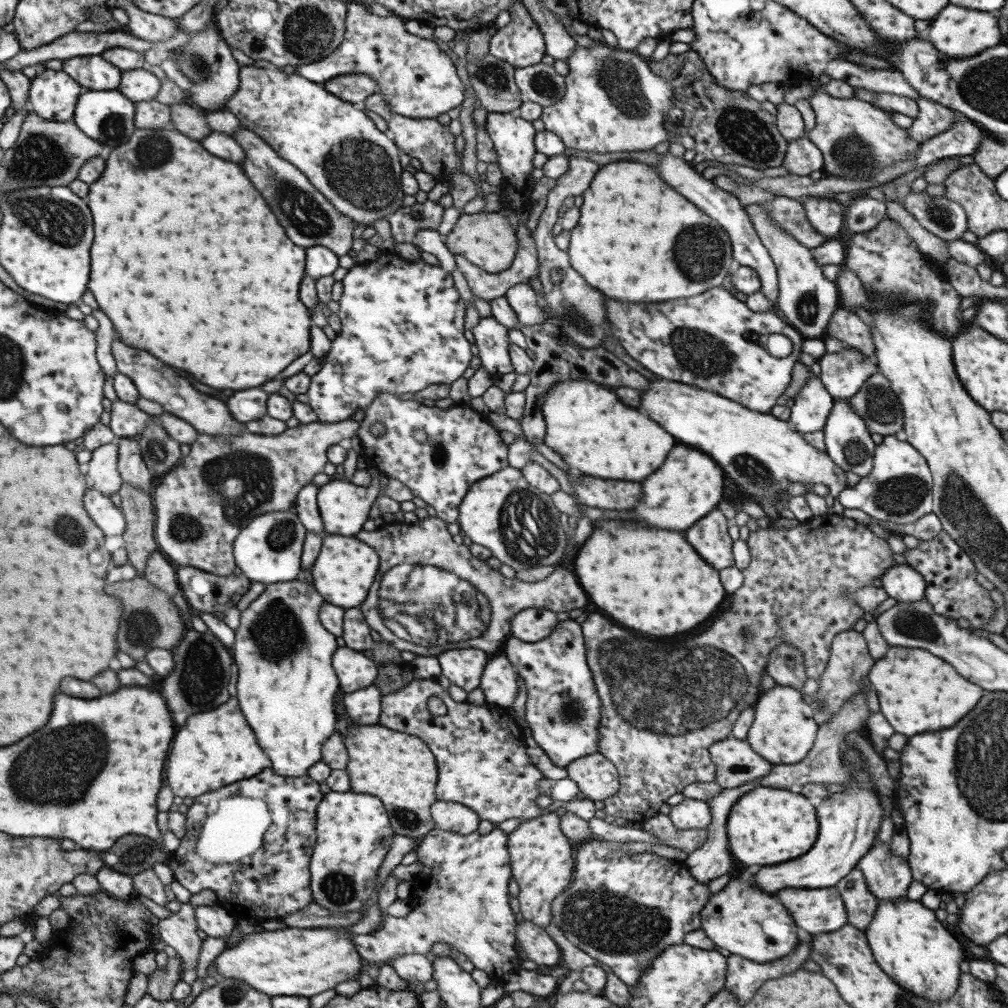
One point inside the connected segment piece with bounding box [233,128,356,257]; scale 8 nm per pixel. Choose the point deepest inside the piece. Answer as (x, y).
(309, 219)

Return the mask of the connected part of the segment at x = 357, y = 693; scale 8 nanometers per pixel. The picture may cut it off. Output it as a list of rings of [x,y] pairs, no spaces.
[[[374,684],[346,693],[344,696],[346,714],[356,725],[379,725],[381,698],[380,689]]]

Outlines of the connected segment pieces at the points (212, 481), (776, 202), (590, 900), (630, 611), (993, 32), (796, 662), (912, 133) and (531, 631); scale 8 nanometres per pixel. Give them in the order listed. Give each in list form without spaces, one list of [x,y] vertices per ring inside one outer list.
[[[350,418],[340,422],[300,423],[298,427],[287,427],[282,434],[270,436],[247,430],[241,435],[226,437],[197,433],[190,453],[168,473],[157,477],[152,488],[157,546],[178,566],[190,566],[218,576],[233,574],[237,566],[233,542],[245,525],[268,512],[288,511],[295,504],[300,489],[323,472],[323,466],[329,461],[328,447],[357,436],[360,425],[360,421]]]
[[[775,196],[762,203],[771,219],[788,231],[802,246],[814,250],[832,240],[831,236],[820,234],[808,220],[800,199]]]
[[[592,838],[585,843],[580,843],[575,851],[576,866],[574,866],[574,874],[572,875],[572,882],[570,886],[564,890],[564,894],[560,894],[554,902],[552,902],[552,922],[560,928],[564,936],[583,950],[588,956],[599,960],[602,964],[610,966],[612,972],[623,980],[628,986],[635,985],[642,974],[642,971],[667,947],[672,945],[679,945],[684,942],[684,936],[692,930],[700,928],[700,910],[708,898],[710,898],[710,889],[708,885],[696,880],[692,874],[685,868],[683,861],[675,859],[667,859],[660,857],[653,852],[643,853],[627,853],[623,847],[623,843],[607,841],[606,839]]]
[[[596,522],[590,542],[586,540],[586,544],[578,550],[574,558],[574,572],[590,600],[600,610],[604,610],[610,618],[628,628],[654,636],[672,636],[702,628],[702,624],[706,624],[716,614],[716,610],[728,596],[719,571],[708,566],[680,532],[636,526],[632,522]]]
[[[946,6],[938,16],[934,17],[931,20],[930,26],[928,30],[925,33],[926,39],[928,39],[932,44],[936,47],[936,50],[939,50],[944,56],[947,56],[948,58],[957,58],[957,59],[963,59],[963,58],[970,58],[971,56],[974,56],[975,54],[980,54],[981,51],[992,48],[992,46],[999,45],[1001,42],[1006,42],[1007,40],[1002,40],[1002,34],[1000,34],[1000,28],[998,28],[998,18],[996,16],[992,16],[992,14],[986,14],[986,12],[980,12],[980,10],[968,10],[968,8],[962,8],[962,6]]]
[[[785,642],[772,650],[765,670],[774,678],[776,685],[791,686],[799,691],[808,680],[802,651]]]
[[[918,97],[919,114],[913,119],[912,126],[906,129],[906,134],[918,143],[928,141],[932,137],[946,132],[954,123],[956,116],[950,108],[941,106],[926,98]]]
[[[528,608],[512,618],[510,636],[524,642],[538,642],[554,632],[557,614],[548,609]]]

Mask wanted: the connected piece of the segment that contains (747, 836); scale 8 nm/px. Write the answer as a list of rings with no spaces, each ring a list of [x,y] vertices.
[[[756,788],[740,798],[728,816],[730,852],[742,864],[770,866],[806,854],[818,838],[818,818],[808,798],[772,788]]]

